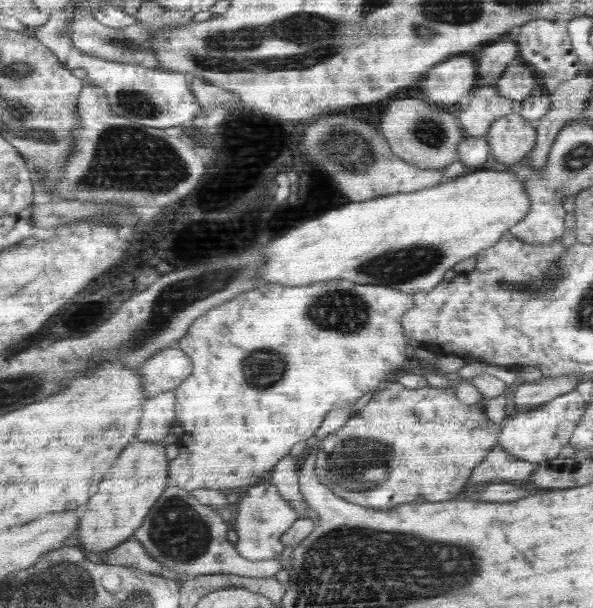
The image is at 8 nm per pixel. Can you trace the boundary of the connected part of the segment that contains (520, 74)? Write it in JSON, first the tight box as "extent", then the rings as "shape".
{"extent":[494,63,537,101],"shape":[[[527,63],[509,65],[494,85],[498,93],[514,101],[522,101],[537,87],[537,73]]]}

